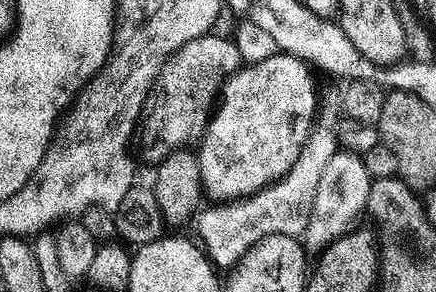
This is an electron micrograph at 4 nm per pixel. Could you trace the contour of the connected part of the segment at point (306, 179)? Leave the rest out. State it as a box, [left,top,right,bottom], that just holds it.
[194,129,337,257]

